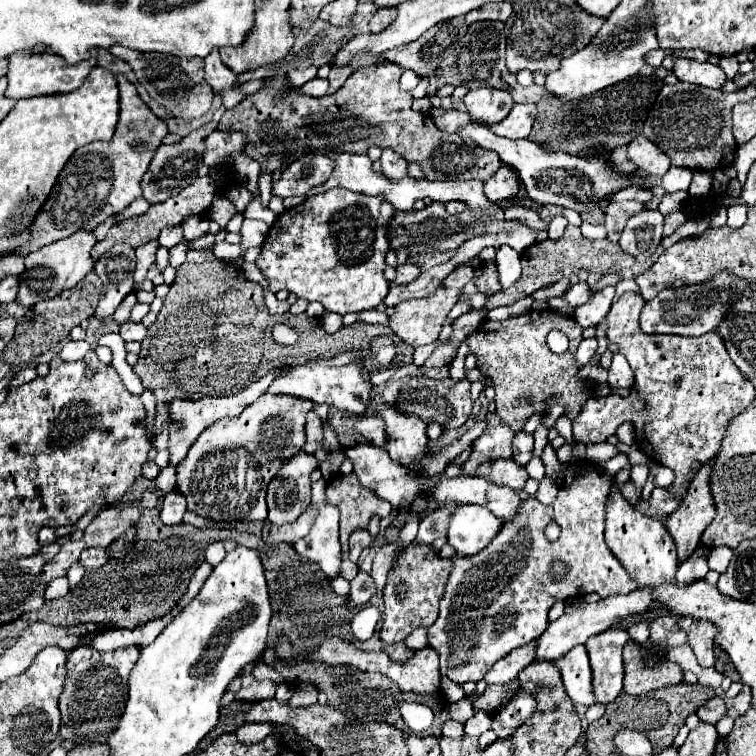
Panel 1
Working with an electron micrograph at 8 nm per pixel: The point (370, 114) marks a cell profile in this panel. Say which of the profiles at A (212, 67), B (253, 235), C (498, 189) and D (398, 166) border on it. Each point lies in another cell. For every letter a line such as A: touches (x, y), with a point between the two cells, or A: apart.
A: touches (238, 103)
B: apart
C: touches (494, 174)
D: touches (397, 153)

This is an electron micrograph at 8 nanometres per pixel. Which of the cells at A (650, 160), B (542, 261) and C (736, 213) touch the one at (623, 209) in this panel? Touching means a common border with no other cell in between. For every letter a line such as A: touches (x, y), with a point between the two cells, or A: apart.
A: apart
B: touches (611, 240)
C: apart

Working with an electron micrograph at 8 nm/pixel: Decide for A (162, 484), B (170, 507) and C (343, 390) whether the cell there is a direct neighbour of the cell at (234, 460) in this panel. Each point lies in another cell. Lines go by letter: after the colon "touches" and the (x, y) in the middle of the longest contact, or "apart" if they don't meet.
A: touches (176, 477)
B: touches (184, 497)
C: touches (292, 396)

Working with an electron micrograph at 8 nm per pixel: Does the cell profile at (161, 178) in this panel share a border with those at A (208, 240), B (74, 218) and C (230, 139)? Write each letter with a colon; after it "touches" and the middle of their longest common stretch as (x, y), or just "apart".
A: apart
B: touches (147, 170)
C: touches (206, 145)

